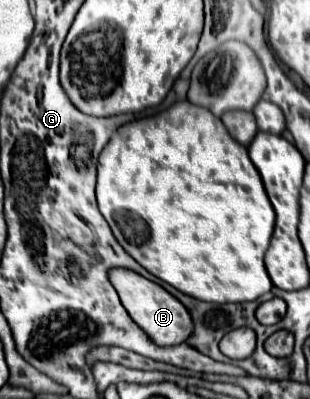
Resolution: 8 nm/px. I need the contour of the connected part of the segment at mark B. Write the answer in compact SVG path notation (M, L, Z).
M111 268L109 270L109 280L111 280L113 288L117 290L125 310L129 312L129 316L135 320L135 324L139 328L145 330L145 334L157 346L181 344L193 332L193 322L191 322L191 316L189 316L187 308L175 296L171 296L163 286L159 286L157 282L147 280L147 278L139 276L137 272L129 270L129 268Z

